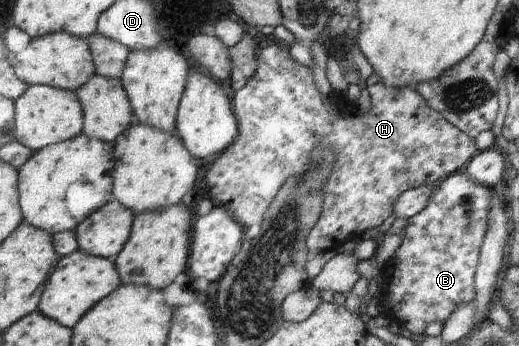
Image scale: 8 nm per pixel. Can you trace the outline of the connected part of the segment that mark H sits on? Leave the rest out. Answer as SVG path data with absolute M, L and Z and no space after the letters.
M288 45L267 46L260 51L257 60L256 76L247 80L233 96L240 134L236 142L212 163L208 172L208 186L216 203L230 208L244 228L250 228L254 224L261 225L282 186L290 178L300 178L306 174L314 148L317 148L318 144L326 144L328 148L332 148L336 152L336 164L322 194L321 218L309 236L310 258L320 252L338 250L342 244L356 241L368 230L380 228L392 216L394 204L406 191L424 184L437 184L453 174L463 172L462 166L474 156L472 137L466 136L462 129L446 120L446 117L432 108L426 98L413 87L390 88L373 72L367 82L371 97L371 109L368 114L362 114L357 110L357 106L355 109L344 102L338 103L345 94L336 92L331 94L336 101L332 106L334 110L338 110L332 112L322 100L322 92L316 86L312 68L294 62Z

